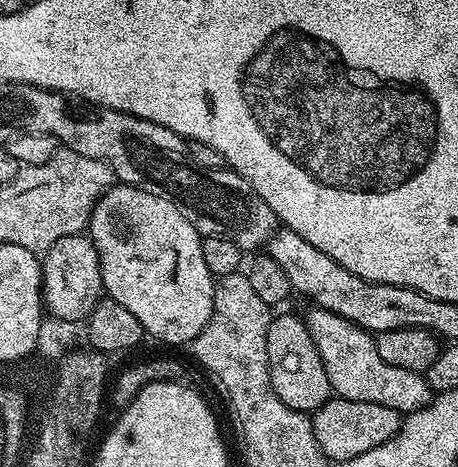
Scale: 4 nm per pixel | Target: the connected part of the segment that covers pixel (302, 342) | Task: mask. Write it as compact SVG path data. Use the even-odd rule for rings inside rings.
M282 314L279 318L278 315L271 317L268 328L268 372L276 396L280 396L280 400L284 400L284 404L288 404L288 408L299 410L302 414L309 415L320 409L332 397L328 372L324 368L324 360L320 360L320 352L308 332L305 321L299 315L298 318L294 314Z

